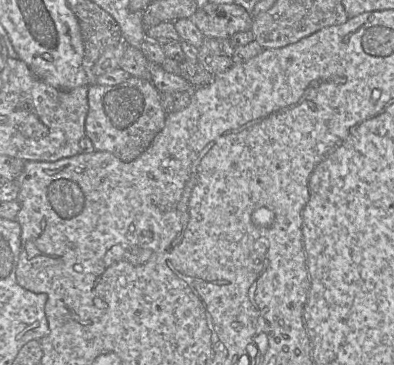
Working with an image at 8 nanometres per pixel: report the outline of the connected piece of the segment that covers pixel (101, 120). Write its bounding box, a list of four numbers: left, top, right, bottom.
[85,76,167,162]

